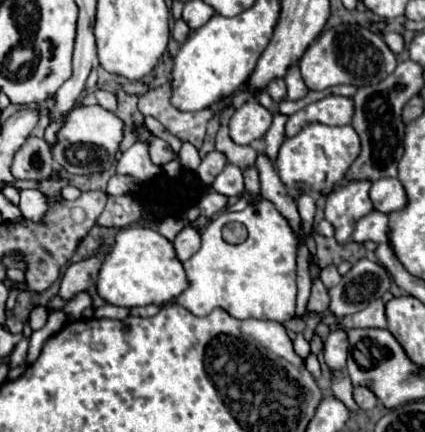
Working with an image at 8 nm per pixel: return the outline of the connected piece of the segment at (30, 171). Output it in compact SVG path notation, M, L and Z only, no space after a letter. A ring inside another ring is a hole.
M28 137L26 143L16 151L12 161L12 175L16 179L44 181L52 175L54 159L48 143L40 137Z

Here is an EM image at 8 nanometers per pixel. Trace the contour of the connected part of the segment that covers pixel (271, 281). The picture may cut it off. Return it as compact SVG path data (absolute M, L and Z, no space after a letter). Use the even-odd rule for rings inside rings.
M266 199L238 213L224 211L202 229L200 251L184 261L192 285L176 301L198 317L220 307L236 319L258 317L284 323L294 317L296 309L296 243L290 225ZM238 219L250 219L248 237L240 245L230 245L222 239L222 227Z

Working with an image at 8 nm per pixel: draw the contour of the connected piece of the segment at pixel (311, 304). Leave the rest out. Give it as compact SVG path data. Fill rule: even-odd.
M316 279L312 283L312 295L310 295L310 301L308 301L308 309L310 311L324 311L324 309L328 309L328 305L330 305L328 289L322 285L320 279Z

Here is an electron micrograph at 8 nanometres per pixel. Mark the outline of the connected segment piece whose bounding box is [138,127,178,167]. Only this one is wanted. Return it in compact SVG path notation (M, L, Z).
M142 127L142 129L138 131L138 139L150 143L150 159L152 159L152 163L154 163L156 167L164 167L166 163L178 159L178 155L172 151L172 147L170 147L166 141L154 137L146 127Z

